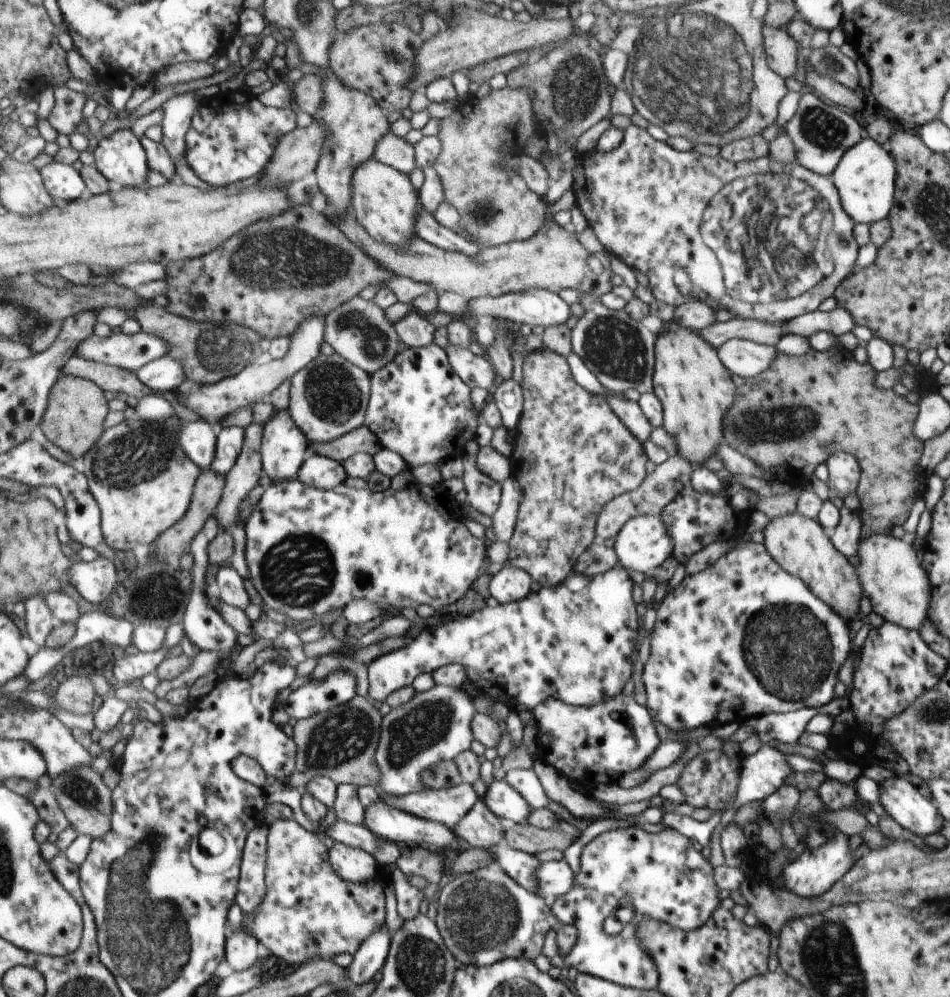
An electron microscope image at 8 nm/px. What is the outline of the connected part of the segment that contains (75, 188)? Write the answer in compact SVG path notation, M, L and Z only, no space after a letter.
M53 161L41 169L47 192L53 198L61 198L66 202L79 199L87 190L81 171L68 164Z

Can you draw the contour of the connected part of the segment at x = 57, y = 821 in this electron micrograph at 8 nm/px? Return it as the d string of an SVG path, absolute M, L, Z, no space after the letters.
M49 774L43 775L37 780L38 787L35 792L31 793L28 798L39 810L41 819L52 828L52 832L60 835L71 824L52 790L52 780Z

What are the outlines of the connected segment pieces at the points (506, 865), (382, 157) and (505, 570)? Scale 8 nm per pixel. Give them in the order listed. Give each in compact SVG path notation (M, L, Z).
M505 842L494 844L489 852L493 856L494 863L499 864L499 868L502 868L517 884L530 892L537 892L535 870L539 868L541 862L535 854L513 850Z
M391 131L381 136L381 140L377 142L377 148L373 148L371 158L402 170L407 176L416 167L411 144L407 144L403 138L395 136Z
M502 567L491 575L489 595L499 603L509 604L523 600L533 589L534 584L527 572L515 567Z

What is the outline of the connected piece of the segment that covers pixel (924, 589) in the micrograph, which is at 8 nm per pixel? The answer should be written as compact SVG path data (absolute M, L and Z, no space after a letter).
M871 534L861 537L857 542L857 580L861 583L862 592L868 599L871 610L881 616L884 621L901 625L903 628L917 631L927 619L927 606L929 606L929 580L925 570L921 568L920 555L913 550L909 540L901 542L901 539L891 538L887 534Z

